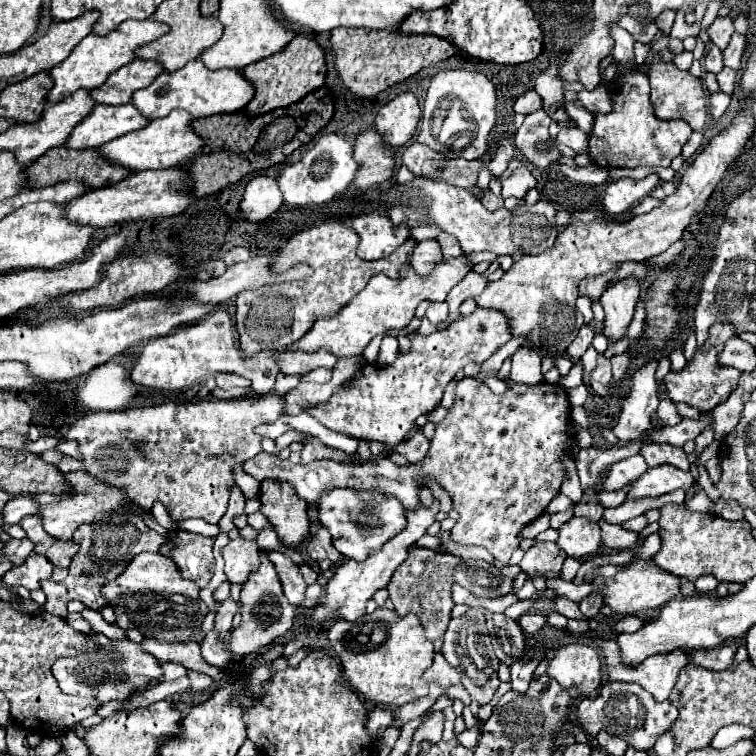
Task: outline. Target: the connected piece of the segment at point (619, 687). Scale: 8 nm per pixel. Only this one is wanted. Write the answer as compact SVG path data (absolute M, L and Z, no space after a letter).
M607 683L601 687L595 701L583 699L583 703L579 703L577 719L589 737L595 737L601 729L605 729L611 731L611 735L627 741L631 747L647 751L655 745L657 737L667 733L667 729L675 723L677 707L671 705L671 701L657 703L643 687L635 683Z

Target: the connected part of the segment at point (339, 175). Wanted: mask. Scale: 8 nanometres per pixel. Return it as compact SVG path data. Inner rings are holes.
M321 131L317 143L295 165L287 165L279 177L279 189L287 207L308 207L331 201L351 185L357 163L353 161L353 143L329 131Z

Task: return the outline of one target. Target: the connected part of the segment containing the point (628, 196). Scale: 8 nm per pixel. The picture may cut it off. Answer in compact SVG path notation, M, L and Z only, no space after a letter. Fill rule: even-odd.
M649 175L641 181L637 181L637 179L611 181L605 191L605 197L603 197L605 211L609 215L619 215L619 213L629 211L631 205L645 199L657 187L657 183L659 183L657 175Z

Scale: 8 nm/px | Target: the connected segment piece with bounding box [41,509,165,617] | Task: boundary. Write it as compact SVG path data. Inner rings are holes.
M119 509L119 511L113 511L105 521L97 521L97 523L79 527L73 535L73 541L79 543L81 549L75 555L73 565L69 567L67 579L61 583L55 583L55 581L43 581L41 583L41 589L47 595L45 611L59 615L59 617L67 617L67 603L71 599L77 599L95 611L109 605L107 599L103 599L103 595L101 595L103 583L109 583L111 579L119 577L125 571L125 565L131 563L131 559L137 553L159 551L159 547L165 543L165 537L161 537L159 533L149 529L137 513L127 511L127 509Z

